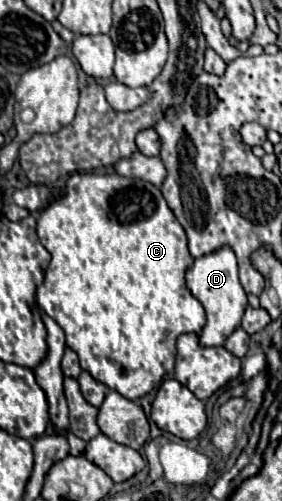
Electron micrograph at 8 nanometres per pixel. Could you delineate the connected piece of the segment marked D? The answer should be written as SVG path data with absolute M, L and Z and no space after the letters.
M224 247L218 249L216 253L204 255L194 259L194 265L186 273L186 283L192 295L202 303L206 309L206 325L200 333L200 345L202 347L220 347L224 341L240 327L242 315L248 307L246 293L238 281L238 265L236 265L236 255L232 249Z

